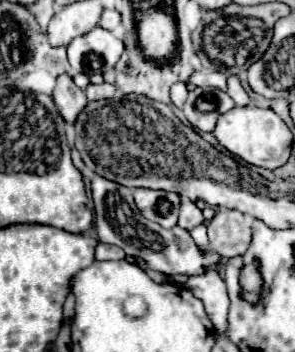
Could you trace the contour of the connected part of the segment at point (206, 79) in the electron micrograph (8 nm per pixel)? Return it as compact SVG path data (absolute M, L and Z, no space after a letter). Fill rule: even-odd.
M197 71L189 79L197 87L217 87L227 91L227 77L219 71Z

